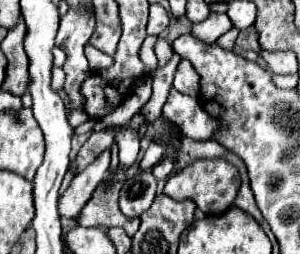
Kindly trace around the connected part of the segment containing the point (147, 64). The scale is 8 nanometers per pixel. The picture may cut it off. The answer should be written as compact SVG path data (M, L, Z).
M148 36L142 44L142 50L140 50L140 56L142 56L142 62L144 62L144 68L146 68L146 74L152 74L158 64L156 64L156 54L154 54L154 44L156 44L158 36Z

